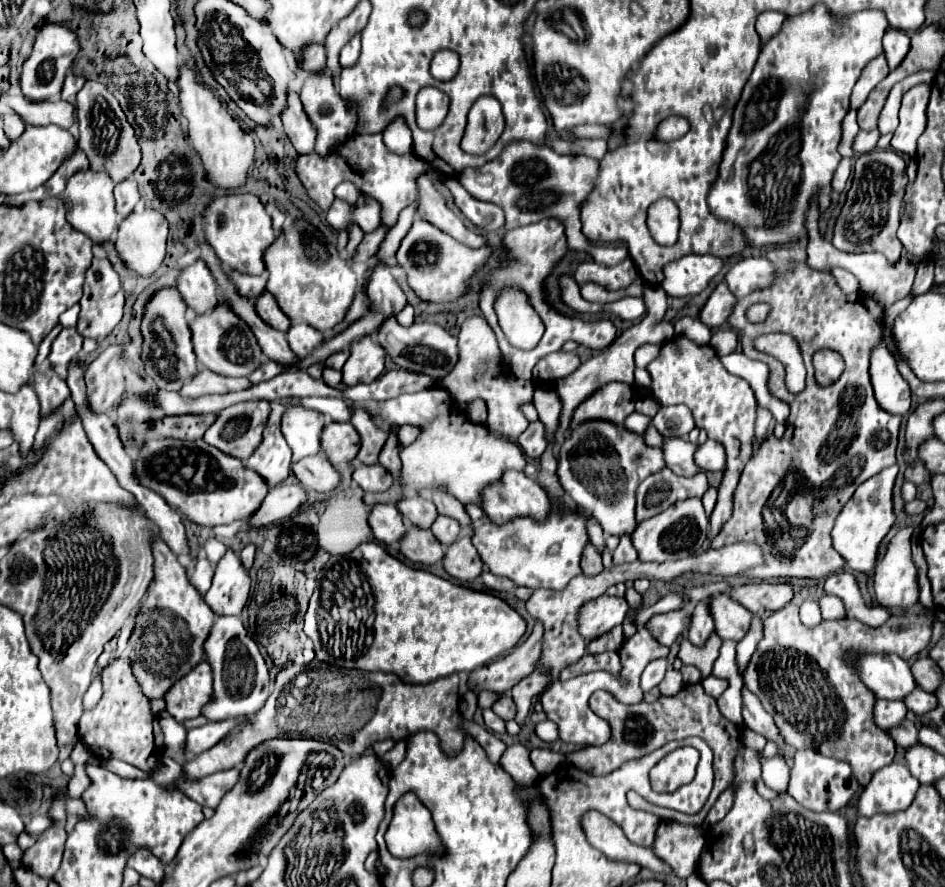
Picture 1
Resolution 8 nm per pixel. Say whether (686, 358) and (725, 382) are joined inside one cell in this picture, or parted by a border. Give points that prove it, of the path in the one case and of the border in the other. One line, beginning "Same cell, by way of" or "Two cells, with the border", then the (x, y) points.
Same cell, by way of (699, 359)

